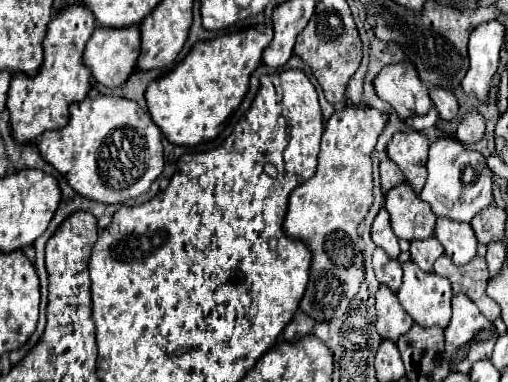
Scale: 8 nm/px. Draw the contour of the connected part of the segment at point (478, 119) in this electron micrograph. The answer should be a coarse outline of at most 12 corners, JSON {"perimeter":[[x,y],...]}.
{"perimeter":[[468,113],[456,141],[474,145],[484,139],[482,115]]}

